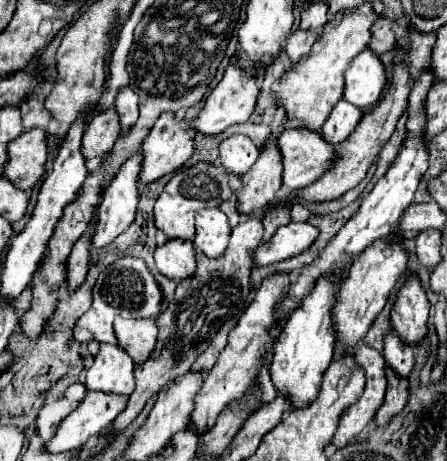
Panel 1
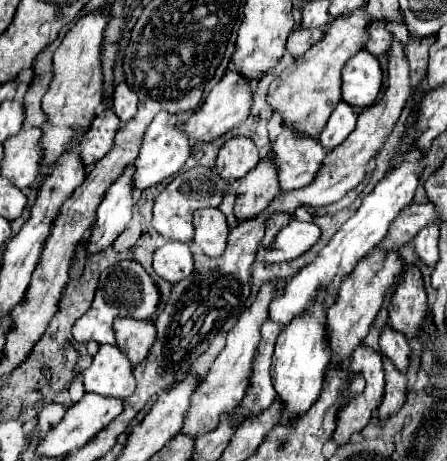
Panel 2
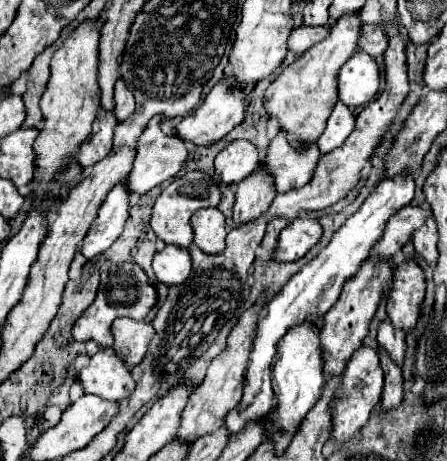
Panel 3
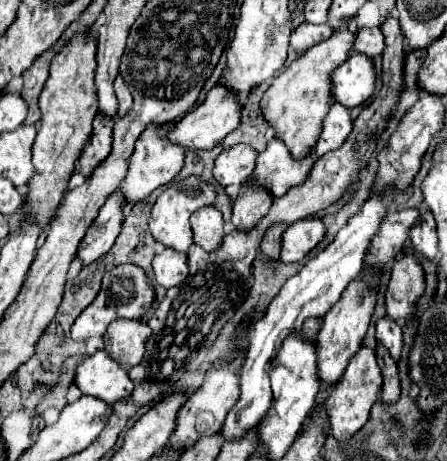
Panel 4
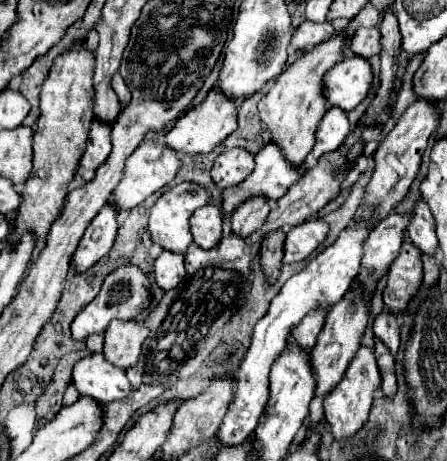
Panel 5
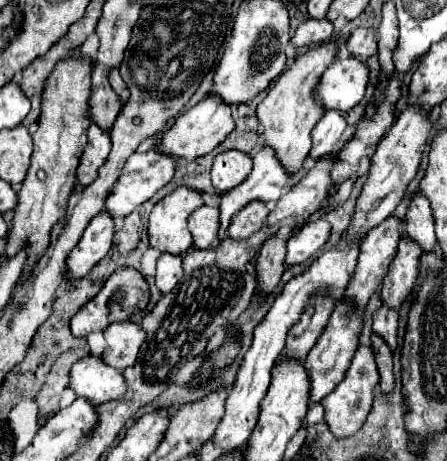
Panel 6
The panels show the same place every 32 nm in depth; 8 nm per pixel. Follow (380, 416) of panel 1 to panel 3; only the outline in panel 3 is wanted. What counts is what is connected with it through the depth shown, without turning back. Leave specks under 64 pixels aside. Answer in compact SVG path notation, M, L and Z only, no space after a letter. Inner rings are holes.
M384 348L378 350L378 356L380 356L380 366L384 370L384 390L382 390L380 408L388 412L402 402L402 374L400 368L388 356L388 352L384 352Z

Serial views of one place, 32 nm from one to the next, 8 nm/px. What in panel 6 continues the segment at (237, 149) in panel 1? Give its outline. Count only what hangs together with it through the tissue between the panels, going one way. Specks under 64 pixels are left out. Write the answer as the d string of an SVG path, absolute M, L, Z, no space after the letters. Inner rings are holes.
M226 150L214 158L212 164L212 186L224 194L236 188L242 180L248 178L252 170L252 158L238 150Z

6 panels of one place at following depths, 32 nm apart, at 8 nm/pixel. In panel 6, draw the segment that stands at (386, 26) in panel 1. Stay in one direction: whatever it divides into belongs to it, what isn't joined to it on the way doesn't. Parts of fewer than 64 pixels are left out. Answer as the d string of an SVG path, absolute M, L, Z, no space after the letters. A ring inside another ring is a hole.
M356 28L346 36L346 46L352 56L366 60L378 52L378 44L374 42L372 28Z

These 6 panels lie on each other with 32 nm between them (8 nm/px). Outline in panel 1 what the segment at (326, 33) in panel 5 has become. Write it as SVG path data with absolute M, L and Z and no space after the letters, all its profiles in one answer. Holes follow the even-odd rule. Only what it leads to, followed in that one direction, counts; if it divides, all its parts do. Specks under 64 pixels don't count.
M294 30L284 46L284 52L290 56L292 62L298 62L302 56L306 56L312 48L312 44L318 40L318 32L302 32L302 30Z

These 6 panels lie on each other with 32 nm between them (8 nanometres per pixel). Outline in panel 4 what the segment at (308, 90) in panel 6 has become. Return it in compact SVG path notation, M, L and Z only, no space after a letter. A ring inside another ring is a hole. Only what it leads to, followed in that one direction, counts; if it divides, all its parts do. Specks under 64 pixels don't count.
M344 20L344 24L336 28L328 40L312 46L300 58L296 58L284 72L274 78L272 86L264 92L264 98L260 100L262 118L268 122L268 126L274 128L276 138L280 138L286 148L290 148L292 158L304 158L314 148L318 134L322 132L322 120L332 106L330 72L348 58L352 52L354 36L354 20Z

